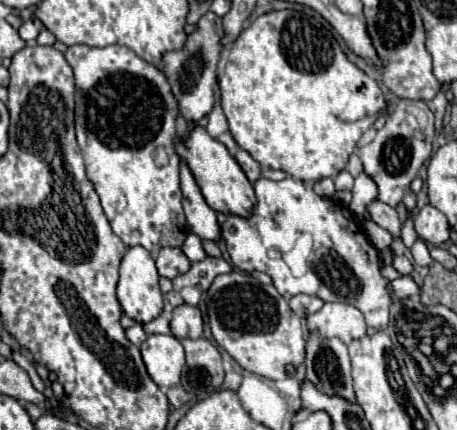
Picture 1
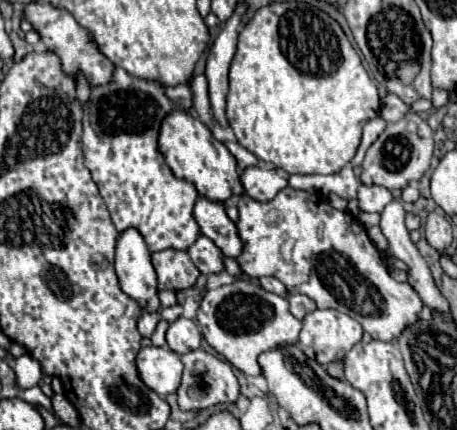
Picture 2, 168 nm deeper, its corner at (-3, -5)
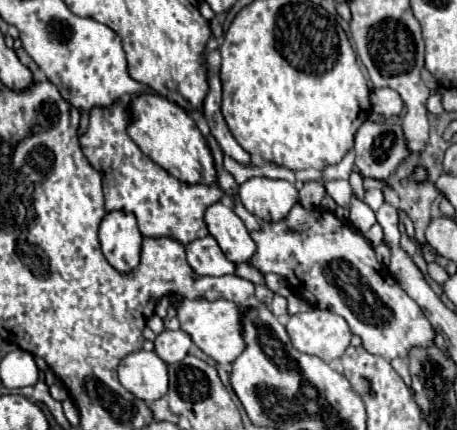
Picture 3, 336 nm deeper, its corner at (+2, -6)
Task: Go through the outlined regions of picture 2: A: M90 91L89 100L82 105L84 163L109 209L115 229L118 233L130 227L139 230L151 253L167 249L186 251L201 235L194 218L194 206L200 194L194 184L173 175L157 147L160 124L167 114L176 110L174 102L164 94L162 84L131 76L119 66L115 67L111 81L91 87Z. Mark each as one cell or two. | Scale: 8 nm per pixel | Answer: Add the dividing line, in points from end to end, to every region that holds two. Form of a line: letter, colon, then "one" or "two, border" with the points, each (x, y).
A: one

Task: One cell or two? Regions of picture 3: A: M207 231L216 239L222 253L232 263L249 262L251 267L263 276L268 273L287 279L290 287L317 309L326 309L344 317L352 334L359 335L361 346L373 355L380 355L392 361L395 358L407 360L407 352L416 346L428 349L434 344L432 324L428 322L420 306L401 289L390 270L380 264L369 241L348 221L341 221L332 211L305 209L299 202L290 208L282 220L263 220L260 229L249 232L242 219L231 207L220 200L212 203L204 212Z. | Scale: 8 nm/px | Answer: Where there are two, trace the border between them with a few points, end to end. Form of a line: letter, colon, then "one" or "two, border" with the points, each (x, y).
A: two, border (250, 232), (250, 238), (256, 248), (249, 261)

